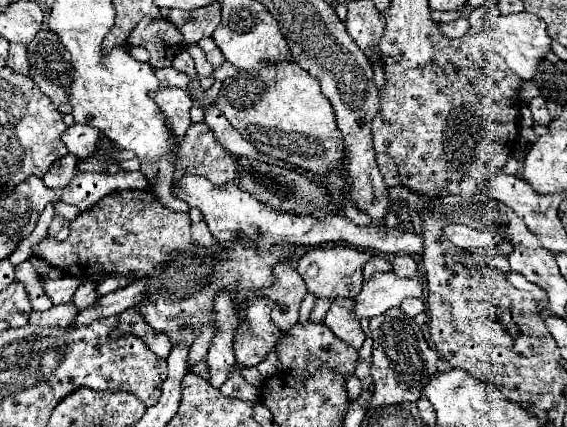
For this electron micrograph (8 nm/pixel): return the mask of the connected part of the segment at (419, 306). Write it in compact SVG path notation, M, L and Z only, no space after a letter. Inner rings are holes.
M406 299L400 307L402 307L402 311L404 311L406 315L410 315L410 317L416 317L418 313L422 313L422 311L426 309L422 299Z

